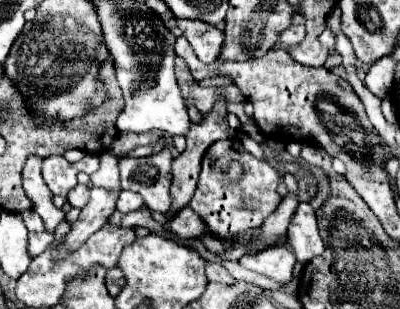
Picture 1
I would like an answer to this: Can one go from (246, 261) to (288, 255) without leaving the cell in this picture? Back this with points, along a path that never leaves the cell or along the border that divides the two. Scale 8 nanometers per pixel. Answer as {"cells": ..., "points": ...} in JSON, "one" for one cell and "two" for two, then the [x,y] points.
{"cells":"one","points":[[254,265],[278,253]]}

